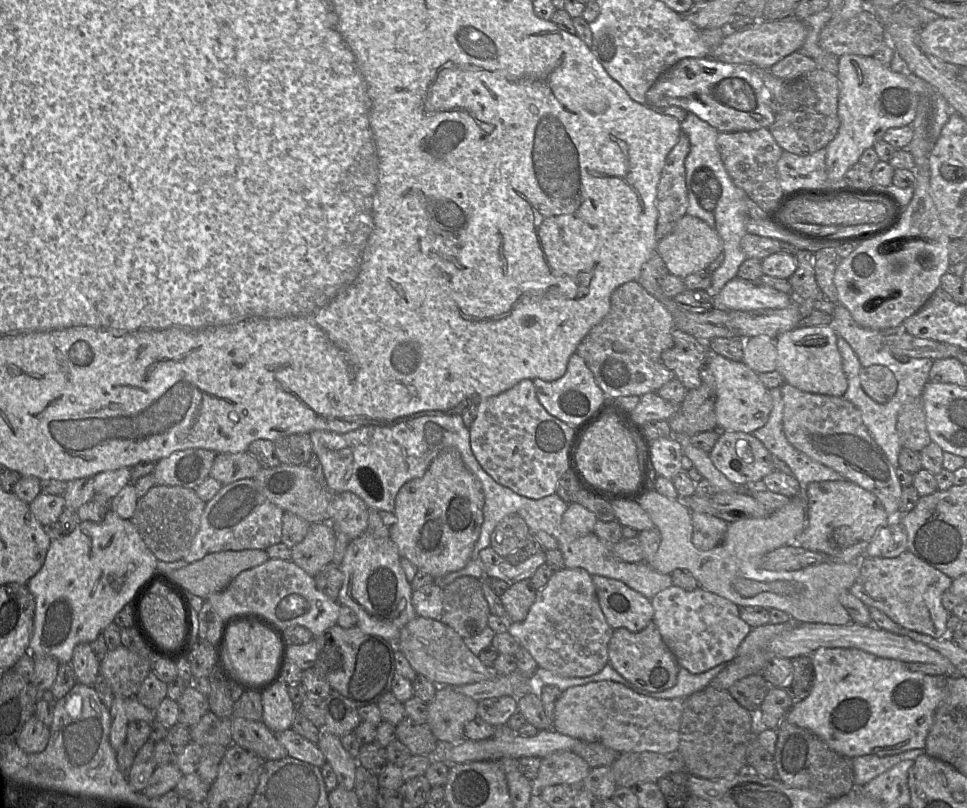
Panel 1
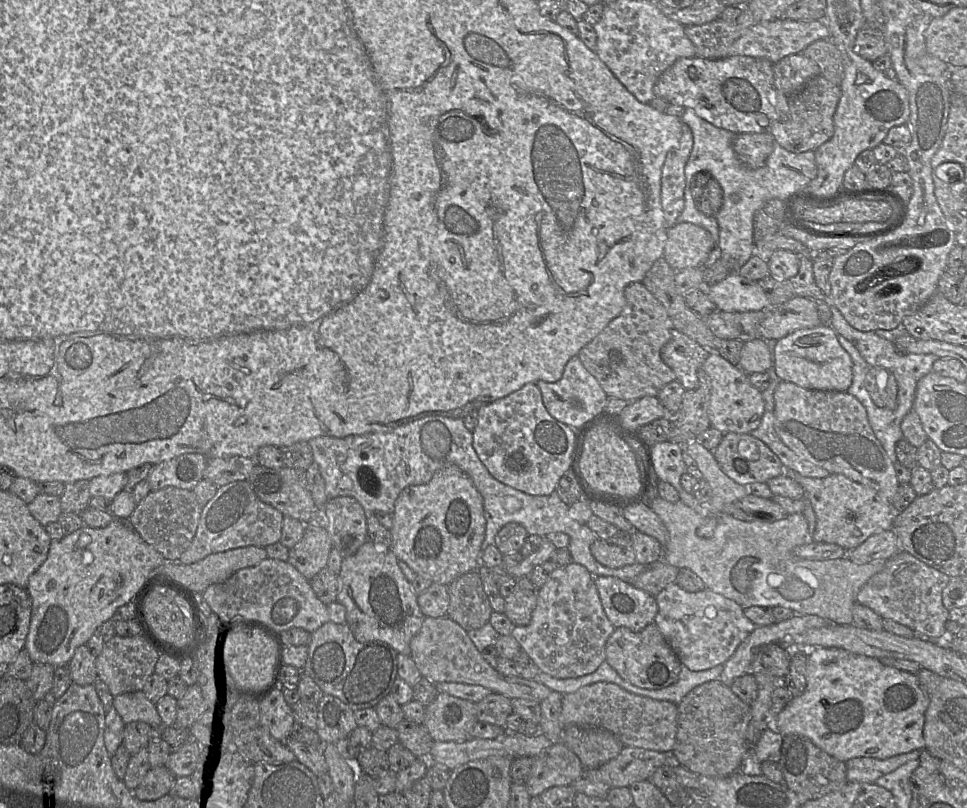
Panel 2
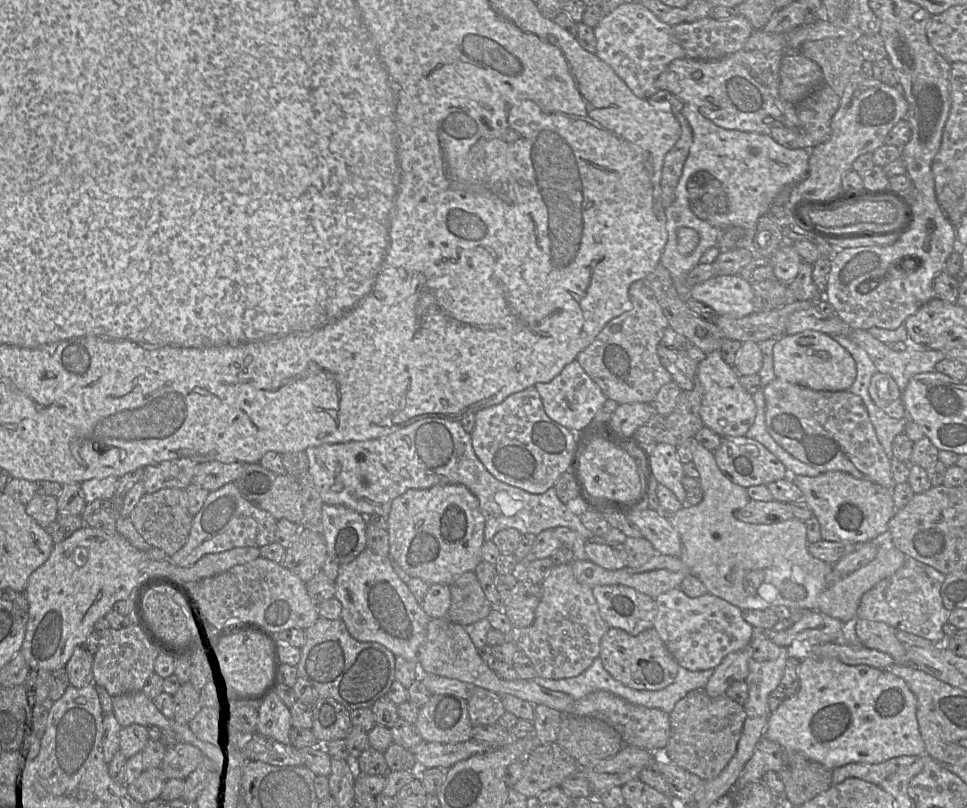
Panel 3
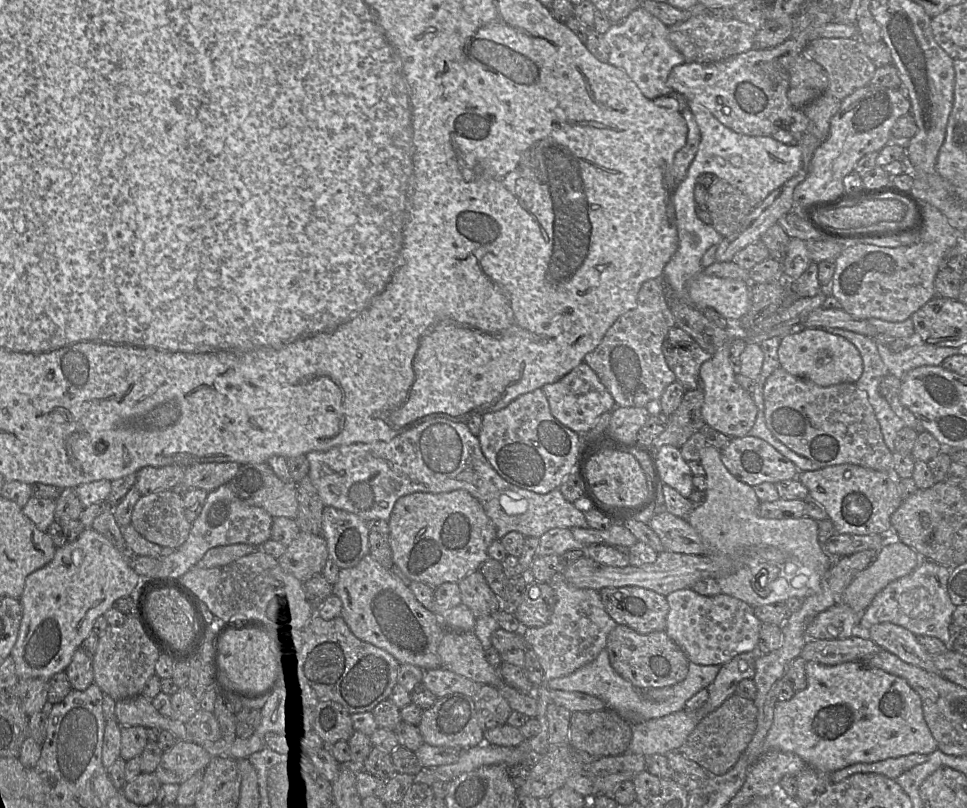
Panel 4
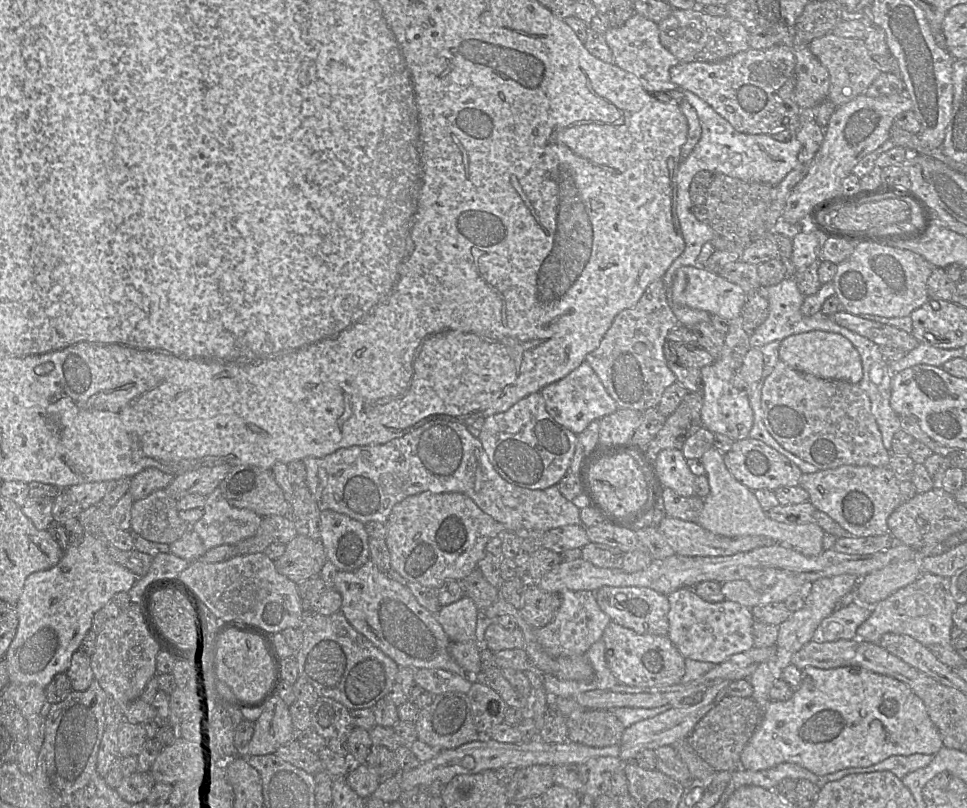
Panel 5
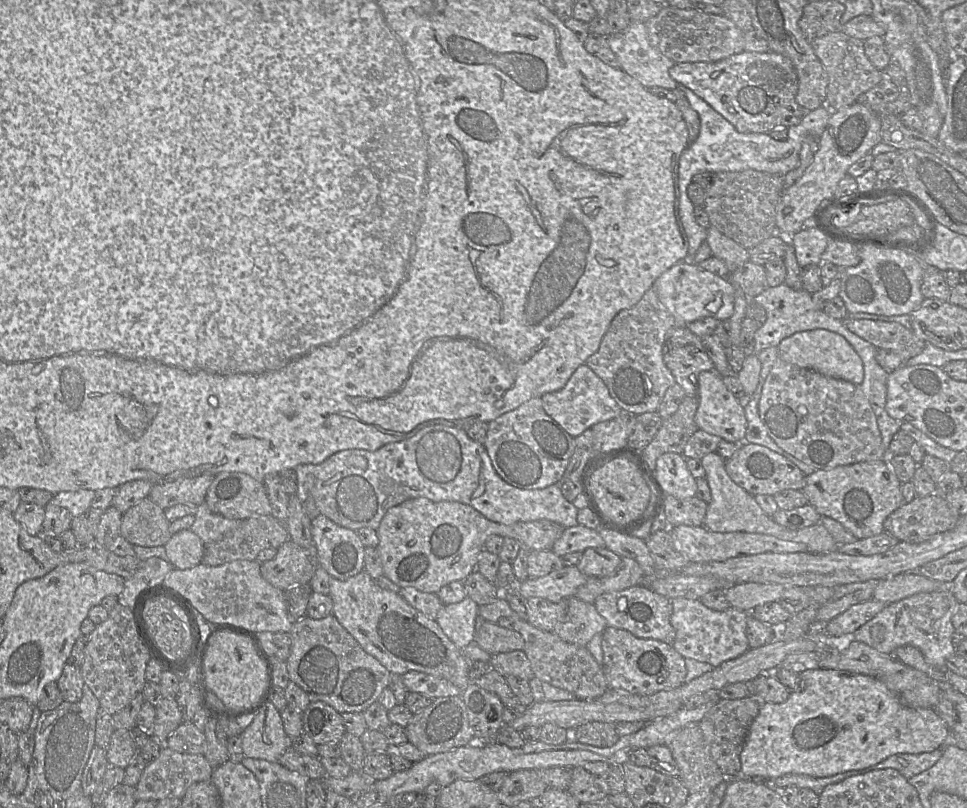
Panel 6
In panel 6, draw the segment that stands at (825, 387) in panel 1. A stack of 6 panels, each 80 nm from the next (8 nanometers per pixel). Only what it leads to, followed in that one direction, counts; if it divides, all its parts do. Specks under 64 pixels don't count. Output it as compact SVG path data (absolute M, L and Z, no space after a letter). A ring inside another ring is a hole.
M825 329L796 332L784 338L777 349L781 359L798 367L815 370L823 375L855 384L860 384L863 380L864 369L860 356L850 343L838 333Z

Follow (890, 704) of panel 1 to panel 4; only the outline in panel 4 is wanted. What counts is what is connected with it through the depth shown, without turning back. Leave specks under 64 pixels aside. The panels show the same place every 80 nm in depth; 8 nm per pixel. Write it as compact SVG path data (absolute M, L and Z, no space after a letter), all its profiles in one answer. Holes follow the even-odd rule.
M866 661L846 662L832 666L806 662L805 674L807 685L803 690L795 692L790 700L776 702L773 711L773 722L762 744L763 753L771 750L790 752L799 756L807 766L810 766L823 774L829 774L856 763L872 763L908 754L929 755L937 750L937 743L923 717L921 699L904 679L870 666Z

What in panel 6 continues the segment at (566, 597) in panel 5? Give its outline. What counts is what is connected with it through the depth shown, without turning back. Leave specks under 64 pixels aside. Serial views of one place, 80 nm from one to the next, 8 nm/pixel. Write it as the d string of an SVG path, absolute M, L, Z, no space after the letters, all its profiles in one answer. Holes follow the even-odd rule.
M571 596L565 621L557 624L552 632L565 642L586 646L595 634L603 632L606 627L606 620L593 603Z

